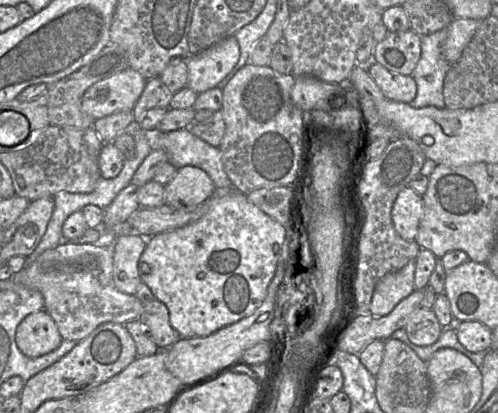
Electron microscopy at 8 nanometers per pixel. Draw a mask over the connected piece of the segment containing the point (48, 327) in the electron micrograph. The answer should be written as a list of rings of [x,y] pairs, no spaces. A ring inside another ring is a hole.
[[[43,309],[27,315],[19,323],[15,340],[24,355],[37,358],[57,349],[63,338],[53,318]]]

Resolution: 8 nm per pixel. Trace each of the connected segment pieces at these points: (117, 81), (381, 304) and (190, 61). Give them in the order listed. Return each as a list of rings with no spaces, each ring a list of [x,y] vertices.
[[[129,67],[89,87],[82,97],[82,110],[94,120],[133,110],[146,83],[138,71]]]
[[[411,259],[403,268],[390,272],[378,280],[372,295],[370,313],[376,317],[388,315],[414,290],[416,259]]]
[[[231,36],[211,48],[186,58],[187,87],[197,94],[217,85],[232,71],[240,57],[239,44]]]

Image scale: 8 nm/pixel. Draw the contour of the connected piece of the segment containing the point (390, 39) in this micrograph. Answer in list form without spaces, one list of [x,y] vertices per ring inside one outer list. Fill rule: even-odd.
[[[413,30],[390,32],[373,49],[375,60],[392,73],[410,76],[421,56],[421,37]]]

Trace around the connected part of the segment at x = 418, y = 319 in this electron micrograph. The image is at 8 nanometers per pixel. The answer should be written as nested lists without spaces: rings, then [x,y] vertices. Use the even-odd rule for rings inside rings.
[[[419,307],[412,312],[404,329],[413,344],[429,346],[439,339],[444,328],[433,310]]]

